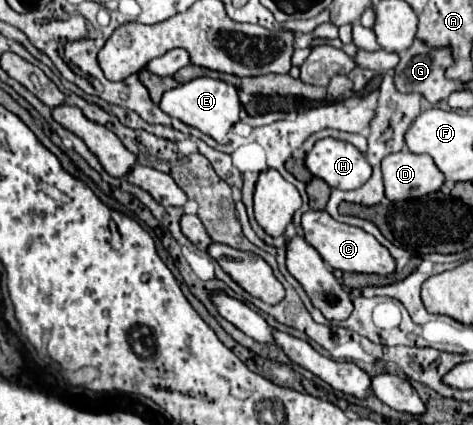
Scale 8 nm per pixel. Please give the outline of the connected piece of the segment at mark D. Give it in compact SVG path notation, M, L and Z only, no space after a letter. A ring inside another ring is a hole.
M409 150L389 154L381 162L385 196L391 202L421 198L437 192L445 182L445 176L437 170L429 156L417 156Z

